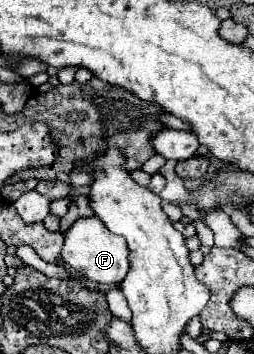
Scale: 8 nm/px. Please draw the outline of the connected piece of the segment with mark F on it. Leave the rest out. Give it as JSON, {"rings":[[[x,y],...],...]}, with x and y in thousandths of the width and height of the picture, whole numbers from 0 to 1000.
{"rings":[[[378,610],[362,616],[315,616],[291,627],[291,638],[252,661],[252,701],[244,701],[244,734],[276,746],[291,763],[307,763],[346,791],[370,791],[386,802],[465,808],[512,757],[512,706],[480,667],[441,661],[402,621]]]}

